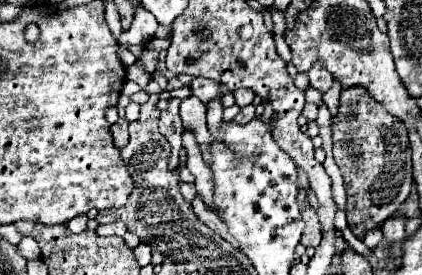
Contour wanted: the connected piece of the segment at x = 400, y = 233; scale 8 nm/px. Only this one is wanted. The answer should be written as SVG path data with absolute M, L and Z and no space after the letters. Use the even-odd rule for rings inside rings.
M388 218L384 220L384 224L380 226L386 242L394 244L394 242L400 242L406 234L404 234L404 220L402 218Z

